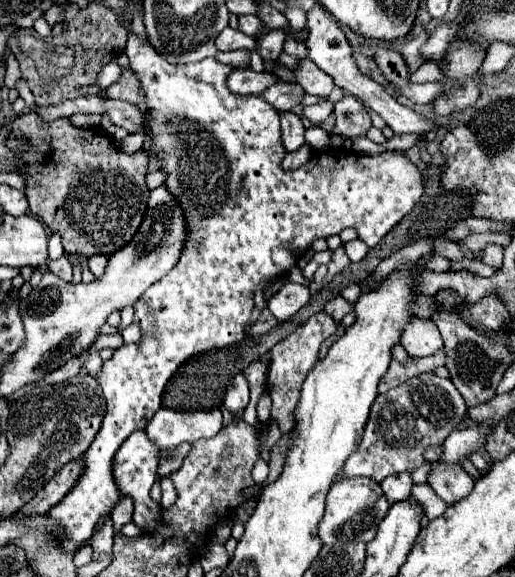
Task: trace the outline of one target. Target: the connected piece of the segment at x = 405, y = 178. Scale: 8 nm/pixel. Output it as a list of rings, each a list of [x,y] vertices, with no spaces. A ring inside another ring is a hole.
[[[129,33],[129,39],[127,39],[127,45],[125,45],[125,55],[129,57],[129,63],[131,63],[131,69],[133,73],[137,75],[143,91],[145,91],[145,101],[147,101],[147,113],[151,113],[151,121],[147,123],[147,131],[149,131],[149,139],[151,139],[151,153],[155,153],[157,157],[157,163],[159,163],[159,171],[163,171],[167,177],[165,177],[165,189],[179,201],[179,207],[183,209],[183,217],[187,221],[187,241],[183,245],[183,253],[177,261],[177,265],[165,275],[161,277],[155,285],[151,285],[143,295],[141,295],[141,301],[145,303],[145,321],[137,321],[141,325],[141,333],[143,333],[143,339],[141,343],[123,343],[119,349],[115,349],[113,357],[109,361],[103,363],[103,371],[101,371],[101,377],[99,377],[99,385],[103,389],[103,395],[105,395],[105,401],[107,401],[107,413],[103,417],[103,425],[95,437],[95,441],[91,443],[91,447],[87,449],[87,467],[79,479],[79,483],[49,511],[51,517],[55,517],[67,531],[67,539],[61,541],[61,545],[65,547],[65,551],[75,551],[83,541],[87,541],[99,521],[101,515],[105,515],[117,501],[119,501],[119,491],[115,487],[115,481],[113,481],[113,475],[111,475],[111,463],[113,463],[113,455],[115,451],[119,449],[119,445],[133,433],[133,431],[139,431],[139,429],[145,429],[147,423],[151,421],[151,417],[157,413],[157,409],[161,407],[161,395],[163,395],[163,389],[167,385],[167,381],[175,375],[175,371],[179,369],[179,365],[183,365],[183,361],[187,361],[187,357],[195,357],[195,353],[209,353],[211,349],[227,349],[231,345],[237,345],[243,337],[245,337],[245,329],[249,325],[249,319],[251,319],[251,313],[255,309],[253,305],[253,297],[255,297],[255,289],[259,285],[267,285],[267,283],[273,283],[277,281],[279,277],[285,277],[291,269],[297,267],[297,261],[301,259],[301,255],[313,245],[313,241],[317,239],[327,239],[331,235],[339,235],[343,229],[347,227],[355,227],[357,233],[359,233],[359,239],[363,239],[369,247],[375,247],[413,207],[415,203],[419,201],[419,197],[423,195],[423,181],[421,181],[421,171],[409,161],[405,159],[399,151],[387,151],[387,153],[381,153],[381,155],[363,155],[363,153],[355,153],[353,149],[325,149],[325,151],[317,151],[311,155],[311,159],[301,165],[299,169],[293,169],[293,171],[285,171],[281,167],[281,159],[287,155],[285,147],[283,147],[283,141],[281,141],[281,133],[279,133],[279,113],[277,109],[267,103],[261,95],[235,95],[227,89],[227,77],[235,71],[235,67],[231,65],[225,65],[225,63],[219,63],[217,59],[213,57],[207,57],[199,63],[187,63],[187,65],[175,65],[175,63],[169,63],[167,59],[163,59],[163,53],[159,53],[151,41],[147,41],[147,35],[145,37],[139,37],[137,33]]]

